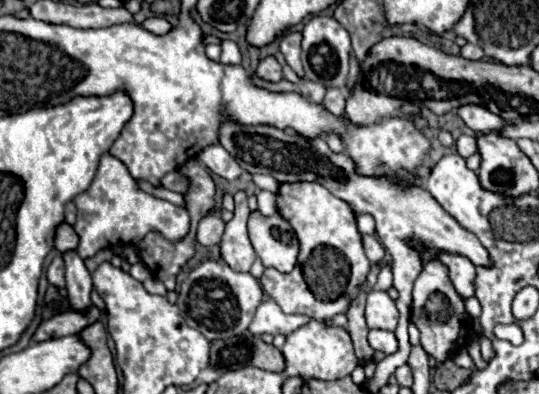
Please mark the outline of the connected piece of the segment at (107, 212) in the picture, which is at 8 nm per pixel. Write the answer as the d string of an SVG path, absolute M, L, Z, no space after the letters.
M110 154L100 158L100 166L90 188L78 194L74 204L78 208L78 222L74 224L74 230L80 236L76 252L84 260L106 246L112 248L118 244L132 244L136 240L140 242L150 230L158 230L168 240L180 240L186 236L190 227L190 217L184 206L170 204L142 192L126 166Z

